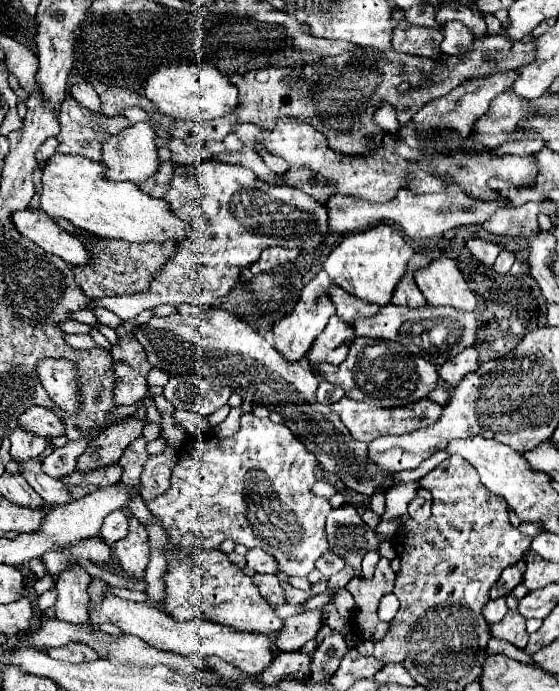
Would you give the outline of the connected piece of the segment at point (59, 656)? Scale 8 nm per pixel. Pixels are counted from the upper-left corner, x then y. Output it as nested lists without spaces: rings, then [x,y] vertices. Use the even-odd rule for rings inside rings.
[[[71,643],[71,645],[61,645],[57,649],[45,649],[49,657],[55,657],[57,661],[69,661],[69,663],[83,663],[83,661],[91,661],[97,659],[95,649],[89,649],[83,643]]]

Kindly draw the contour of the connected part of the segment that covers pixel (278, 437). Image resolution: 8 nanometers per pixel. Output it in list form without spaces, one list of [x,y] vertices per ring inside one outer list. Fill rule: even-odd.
[[[253,413],[241,417],[241,431],[237,435],[229,439],[207,439],[207,435],[201,435],[193,437],[185,447],[187,449],[183,449],[181,461],[173,469],[171,487],[163,495],[157,495],[147,503],[157,521],[167,527],[171,543],[175,543],[177,547],[219,547],[225,539],[245,541],[247,547],[259,545],[263,551],[273,555],[283,575],[307,577],[315,569],[315,561],[329,549],[325,535],[325,517],[331,511],[331,505],[327,499],[317,497],[309,491],[309,487],[317,481],[317,457],[309,453],[285,425],[277,425],[269,419],[257,419]],[[273,503],[283,505],[283,523],[273,523]]]

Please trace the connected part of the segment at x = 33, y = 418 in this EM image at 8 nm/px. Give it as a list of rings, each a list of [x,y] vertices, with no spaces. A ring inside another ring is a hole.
[[[31,407],[19,417],[19,425],[41,435],[41,437],[57,437],[63,435],[63,421],[59,421],[57,413],[47,407]]]

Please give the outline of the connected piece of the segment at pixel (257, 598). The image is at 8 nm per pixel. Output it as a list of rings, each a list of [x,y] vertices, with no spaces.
[[[199,549],[199,553],[207,553],[199,565],[191,565],[187,561],[175,561],[175,565],[167,563],[163,573],[165,597],[161,607],[169,617],[175,617],[175,621],[203,617],[209,621],[219,621],[231,629],[235,627],[263,635],[275,635],[279,629],[283,629],[283,619],[277,617],[275,607],[265,597],[261,597],[253,579],[245,575],[235,563],[231,563],[221,549],[219,553],[211,553],[211,549]]]

